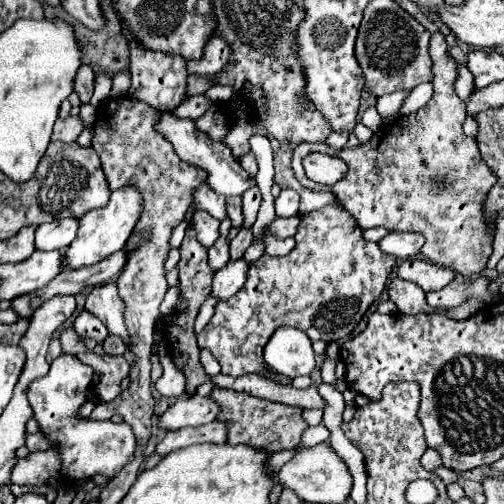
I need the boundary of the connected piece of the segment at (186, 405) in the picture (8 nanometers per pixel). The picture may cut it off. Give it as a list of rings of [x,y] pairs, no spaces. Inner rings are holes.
[[[183,396],[159,416],[159,428],[169,432],[185,426],[201,426],[213,422],[217,414],[219,406],[211,398]]]

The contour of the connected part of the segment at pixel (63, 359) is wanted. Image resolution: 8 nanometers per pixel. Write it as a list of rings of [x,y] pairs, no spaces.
[[[61,354],[51,362],[47,376],[33,380],[27,386],[27,400],[33,408],[33,418],[37,420],[41,434],[45,434],[53,448],[59,448],[60,474],[64,480],[89,480],[95,474],[113,478],[133,458],[135,452],[135,434],[127,422],[115,424],[111,420],[77,418],[77,408],[87,402],[87,390],[77,390],[77,386],[91,386],[91,378],[91,366],[83,364],[75,356]]]

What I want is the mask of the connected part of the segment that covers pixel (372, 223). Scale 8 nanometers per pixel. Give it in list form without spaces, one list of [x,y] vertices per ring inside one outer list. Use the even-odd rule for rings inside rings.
[[[441,32],[431,36],[431,46],[429,54],[433,60],[433,98],[421,106],[417,112],[403,116],[401,120],[395,120],[391,124],[385,124],[381,130],[377,130],[369,142],[359,144],[355,148],[343,148],[343,150],[333,150],[325,142],[321,144],[309,144],[301,142],[293,150],[293,172],[295,178],[301,182],[301,186],[309,190],[325,190],[333,192],[339,202],[345,206],[345,210],[357,218],[359,226],[365,228],[375,228],[375,226],[385,226],[387,230],[393,232],[421,232],[427,242],[421,250],[425,260],[433,264],[441,264],[445,268],[453,268],[457,274],[473,274],[479,272],[487,266],[487,260],[493,252],[493,236],[491,226],[487,220],[483,220],[483,200],[487,198],[487,192],[497,184],[497,176],[489,170],[489,166],[483,162],[475,138],[467,138],[463,134],[463,100],[457,96],[453,84],[457,80],[457,62],[449,56],[447,42]],[[311,152],[323,152],[323,154],[333,154],[343,158],[349,164],[349,174],[337,184],[337,186],[317,186],[311,182],[305,172],[301,160],[311,154]]]

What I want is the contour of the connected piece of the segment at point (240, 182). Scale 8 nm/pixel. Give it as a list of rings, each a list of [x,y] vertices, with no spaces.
[[[161,110],[159,114],[159,124],[155,124],[155,130],[159,134],[163,134],[163,138],[167,142],[171,142],[173,150],[177,152],[177,156],[189,164],[195,164],[203,170],[207,170],[209,178],[207,178],[207,184],[223,194],[223,196],[243,196],[243,192],[247,188],[251,188],[255,184],[255,180],[251,180],[247,176],[247,172],[239,166],[239,162],[235,162],[235,158],[231,156],[231,150],[223,144],[223,142],[215,142],[211,140],[205,132],[197,130],[195,122],[193,120],[187,120],[187,118],[177,118],[173,114],[173,110]]]

